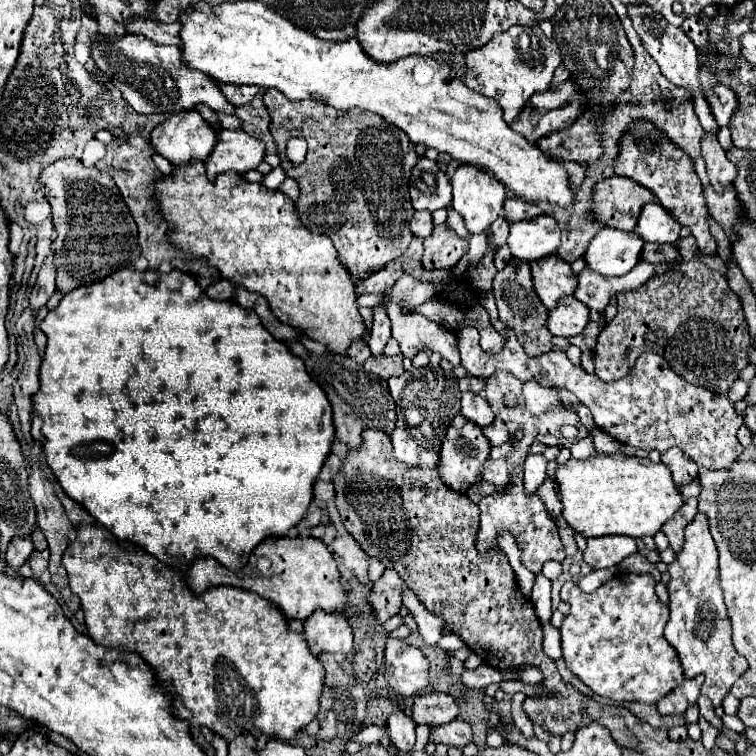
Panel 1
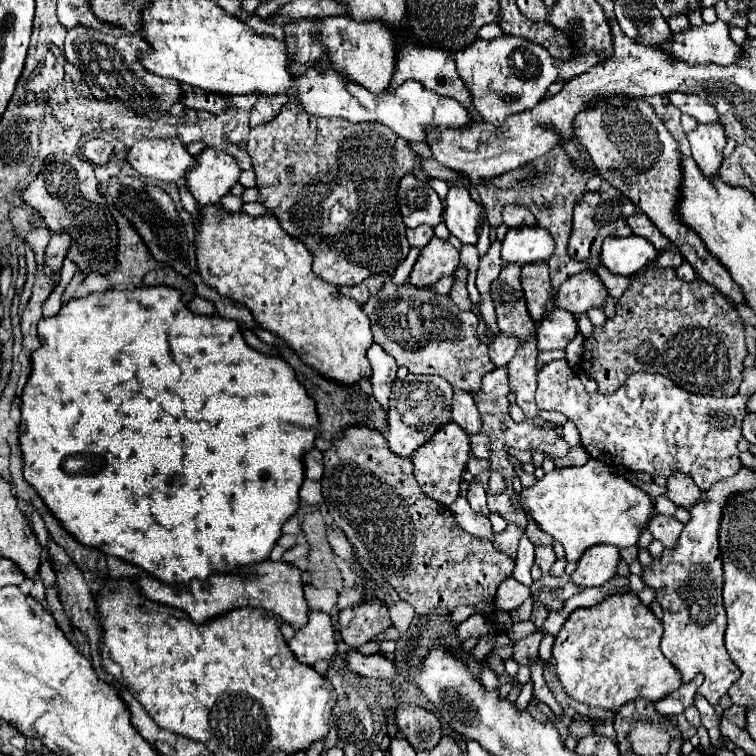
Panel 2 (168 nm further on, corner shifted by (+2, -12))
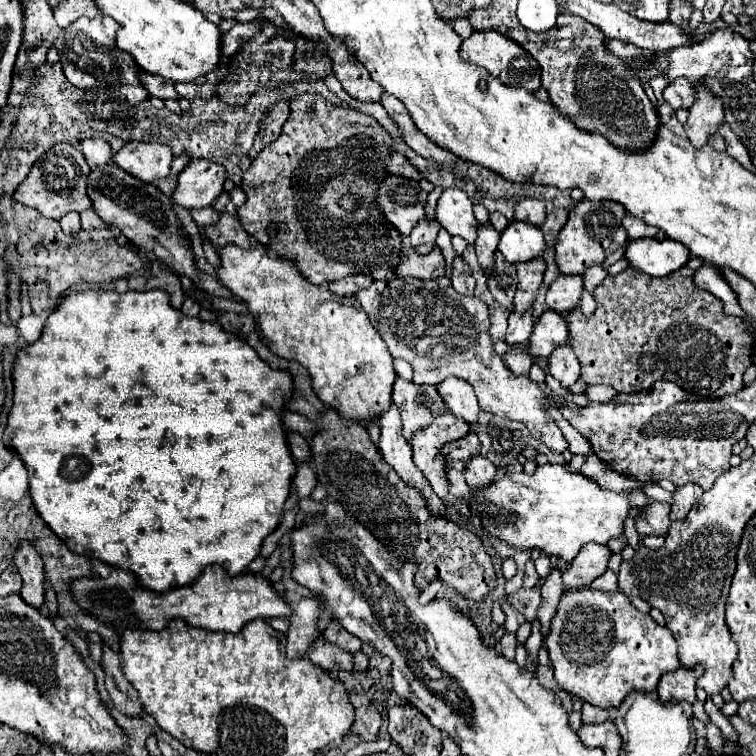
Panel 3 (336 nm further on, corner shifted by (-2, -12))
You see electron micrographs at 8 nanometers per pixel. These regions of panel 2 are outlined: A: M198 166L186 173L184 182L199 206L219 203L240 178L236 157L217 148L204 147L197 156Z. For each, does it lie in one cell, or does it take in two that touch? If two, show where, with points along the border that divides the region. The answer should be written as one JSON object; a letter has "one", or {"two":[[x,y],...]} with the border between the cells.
{"A":"one"}

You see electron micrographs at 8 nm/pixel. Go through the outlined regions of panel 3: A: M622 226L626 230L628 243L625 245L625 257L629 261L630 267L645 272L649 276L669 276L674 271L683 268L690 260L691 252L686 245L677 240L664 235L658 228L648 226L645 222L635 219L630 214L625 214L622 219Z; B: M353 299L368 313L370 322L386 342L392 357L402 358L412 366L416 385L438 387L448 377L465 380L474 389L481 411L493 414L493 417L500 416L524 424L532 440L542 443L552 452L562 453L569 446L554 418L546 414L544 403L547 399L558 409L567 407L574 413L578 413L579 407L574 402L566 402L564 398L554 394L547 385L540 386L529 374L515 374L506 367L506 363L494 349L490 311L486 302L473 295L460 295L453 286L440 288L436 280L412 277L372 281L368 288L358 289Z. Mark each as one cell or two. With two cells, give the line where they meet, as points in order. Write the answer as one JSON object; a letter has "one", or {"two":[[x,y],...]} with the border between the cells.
{"A":{"two":[[667,237],[661,239],[657,237],[639,237],[628,242]]},"B":"one"}

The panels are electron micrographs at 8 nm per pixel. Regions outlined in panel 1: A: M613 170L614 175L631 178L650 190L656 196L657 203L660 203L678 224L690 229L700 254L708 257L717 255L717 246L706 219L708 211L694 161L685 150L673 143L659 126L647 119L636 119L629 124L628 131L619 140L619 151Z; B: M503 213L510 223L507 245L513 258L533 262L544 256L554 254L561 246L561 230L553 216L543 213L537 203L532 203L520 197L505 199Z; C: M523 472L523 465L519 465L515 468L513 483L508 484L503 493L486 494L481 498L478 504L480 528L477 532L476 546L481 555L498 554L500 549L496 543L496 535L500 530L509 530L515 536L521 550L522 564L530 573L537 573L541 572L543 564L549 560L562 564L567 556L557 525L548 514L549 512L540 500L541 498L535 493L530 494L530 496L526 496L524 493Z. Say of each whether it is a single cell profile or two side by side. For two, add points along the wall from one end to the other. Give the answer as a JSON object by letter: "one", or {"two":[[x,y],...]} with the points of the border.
{"A":"one","B":{"two":[[542,213],[526,218],[510,223]]},"C":"one"}

